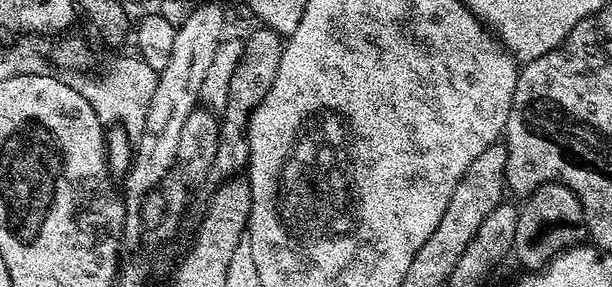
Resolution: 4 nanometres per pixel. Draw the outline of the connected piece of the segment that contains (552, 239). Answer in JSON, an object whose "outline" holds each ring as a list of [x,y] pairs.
{"outline":[[[557,181],[543,183],[536,191],[530,193],[524,198],[517,214],[519,223],[515,223],[515,239],[511,253],[514,258],[517,256],[518,263],[525,271],[545,268],[560,253],[586,240],[583,207],[575,193]]]}

